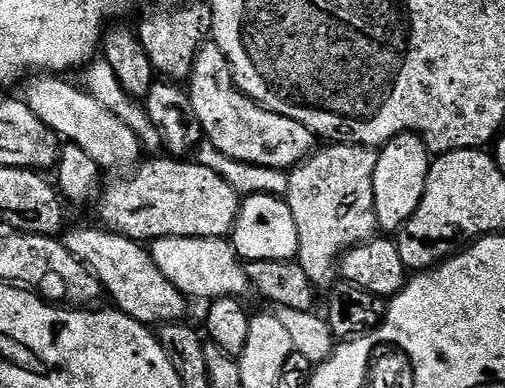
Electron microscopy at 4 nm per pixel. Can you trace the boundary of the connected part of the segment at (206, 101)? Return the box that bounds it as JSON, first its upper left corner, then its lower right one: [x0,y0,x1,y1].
[187,40,315,171]

